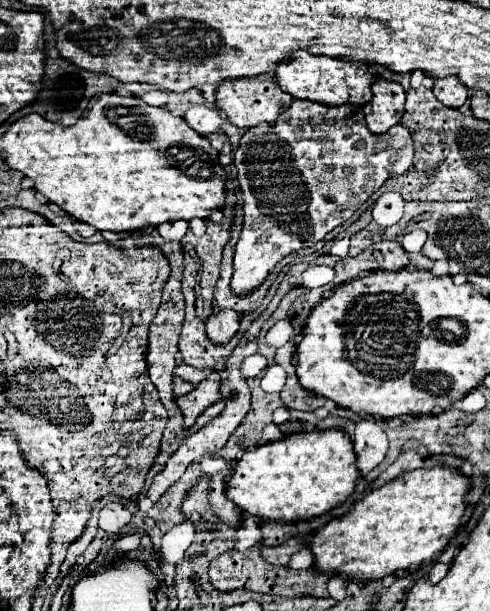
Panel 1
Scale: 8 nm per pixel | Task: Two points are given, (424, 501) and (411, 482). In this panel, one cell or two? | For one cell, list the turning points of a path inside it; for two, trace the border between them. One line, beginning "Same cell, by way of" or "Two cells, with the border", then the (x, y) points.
Same cell, by way of (419, 501)

